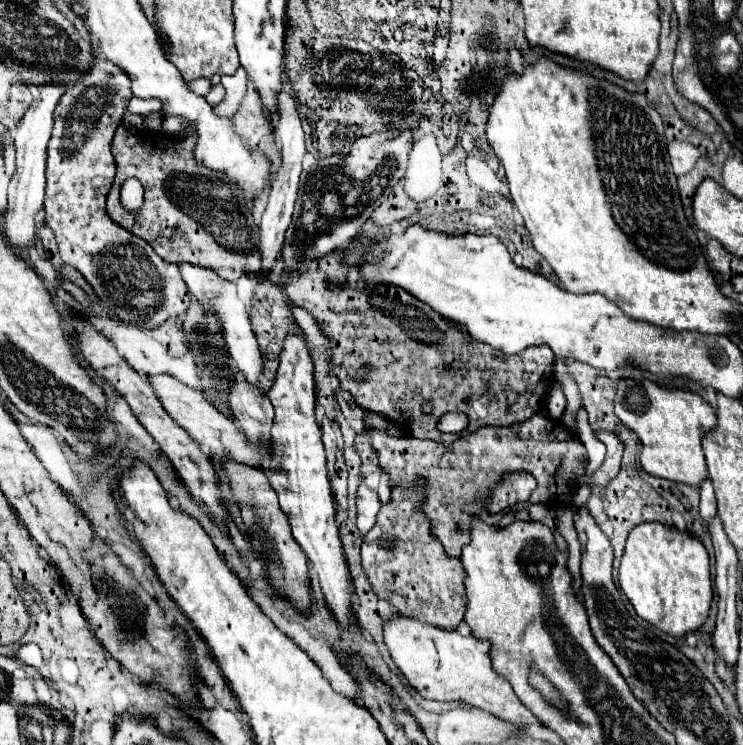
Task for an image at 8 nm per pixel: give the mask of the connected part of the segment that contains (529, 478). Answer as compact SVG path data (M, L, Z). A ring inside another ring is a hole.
M514 472L508 478L502 480L502 484L498 484L490 496L492 502L488 502L488 510L490 512L500 512L508 506L514 506L518 502L526 502L530 498L530 494L536 488L536 480L532 474L528 472Z

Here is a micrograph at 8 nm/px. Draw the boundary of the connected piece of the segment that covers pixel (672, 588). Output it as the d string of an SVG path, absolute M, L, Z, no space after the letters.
M648 522L632 528L626 540L618 576L620 576L620 588L634 606L636 614L648 624L656 626L658 630L674 638L684 638L688 632L696 632L708 620L710 606L714 600L714 588L710 578L710 556L704 544L690 532L680 532L678 528L662 526L658 522Z

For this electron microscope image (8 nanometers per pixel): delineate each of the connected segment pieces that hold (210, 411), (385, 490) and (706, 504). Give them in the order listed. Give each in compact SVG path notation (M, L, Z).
M156 374L150 376L150 384L158 396L158 400L162 402L164 410L168 412L168 416L180 426L184 428L184 432L188 432L188 436L192 440L196 440L208 454L212 456L224 456L230 454L236 462L248 464L248 466L260 466L260 468L270 468L270 452L266 450L256 450L250 440L244 436L244 432L222 412L218 412L206 398L202 392L192 390L188 386L184 386L182 382L178 382L176 378L168 376L168 374Z
M382 470L382 478L380 478L380 486L378 486L378 496L382 500L382 504L386 504L390 500L390 476Z
M706 478L700 484L700 494L702 494L702 498L700 498L700 514L702 514L704 522L708 524L710 518L716 514L716 494L714 494L710 478Z

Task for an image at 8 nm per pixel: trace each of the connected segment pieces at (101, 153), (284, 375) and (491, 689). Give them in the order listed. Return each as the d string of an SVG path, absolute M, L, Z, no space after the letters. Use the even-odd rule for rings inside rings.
M100 58L94 60L94 66L86 80L88 82L78 82L66 88L54 112L54 128L52 128L52 138L48 142L48 158L46 158L46 200L44 200L46 224L54 230L62 260L70 264L72 268L76 268L88 280L94 292L108 292L108 296L96 296L102 308L106 310L124 308L124 310L134 310L134 312L144 312L148 308L154 308L160 312L160 320L142 320L142 324L136 324L146 330L154 330L168 318L186 314L188 304L190 304L190 292L176 264L168 264L160 260L160 256L154 252L154 248L146 240L132 236L128 230L112 222L112 218L106 212L106 196L110 192L112 180L116 178L116 160L110 152L110 142L112 142L116 126L122 122L126 106L132 98L132 90L130 90L128 76L120 72L118 66L104 62ZM132 284L148 284L148 288L156 284L156 290L130 292L128 288L132 288Z
M288 336L280 354L280 368L274 386L268 390L268 398L276 412L272 426L272 442L276 452L272 452L272 470L268 472L268 478L280 498L280 508L290 516L290 526L296 542L312 562L326 604L330 606L338 624L348 630L356 620L352 608L354 586L334 520L334 498L326 476L322 432L314 416L316 396L312 370L312 358L304 346L304 340L300 336Z
M394 616L384 622L384 644L388 646L394 664L406 676L408 684L420 692L420 696L442 702L464 702L518 728L538 722L534 714L528 712L528 708L518 700L510 688L510 682L492 670L488 658L490 644L476 640L474 636L462 636L456 630L442 630L404 616Z

